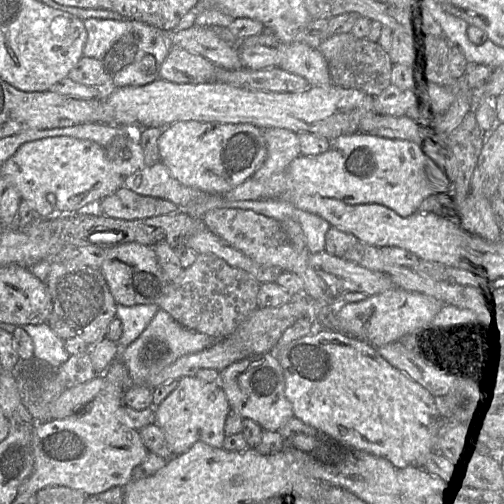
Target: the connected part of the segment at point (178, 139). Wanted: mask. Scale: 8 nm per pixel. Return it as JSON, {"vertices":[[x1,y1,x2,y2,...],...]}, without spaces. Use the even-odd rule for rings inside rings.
{"vertices":[[182,121,162,129,160,162,181,184,210,194,224,194,250,179,267,156,263,130,252,124]]}

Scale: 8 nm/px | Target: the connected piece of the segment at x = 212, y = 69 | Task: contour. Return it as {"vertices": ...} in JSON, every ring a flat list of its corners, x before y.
{"vertices":[[171,46,168,55,160,64,158,78,178,84,216,82,216,74,219,69,223,68,200,55]]}

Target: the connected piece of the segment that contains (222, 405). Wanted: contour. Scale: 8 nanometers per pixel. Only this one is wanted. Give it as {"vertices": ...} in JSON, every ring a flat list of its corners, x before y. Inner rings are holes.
{"vertices":[[182,377,177,387,154,409,155,423,164,433,172,456,178,456,196,442,203,442,214,448,222,448,226,437,225,421,230,406,223,389,199,378]]}

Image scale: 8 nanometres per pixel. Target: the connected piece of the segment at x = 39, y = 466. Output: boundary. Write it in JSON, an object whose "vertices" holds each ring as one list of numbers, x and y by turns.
{"vertices":[[115,359,103,373,104,388,81,410,63,419,37,422,32,435,34,466,18,494,36,493,47,486,66,486,95,496,112,487,124,487,133,469,147,456,139,431,128,425,123,393,132,386,126,365]]}

